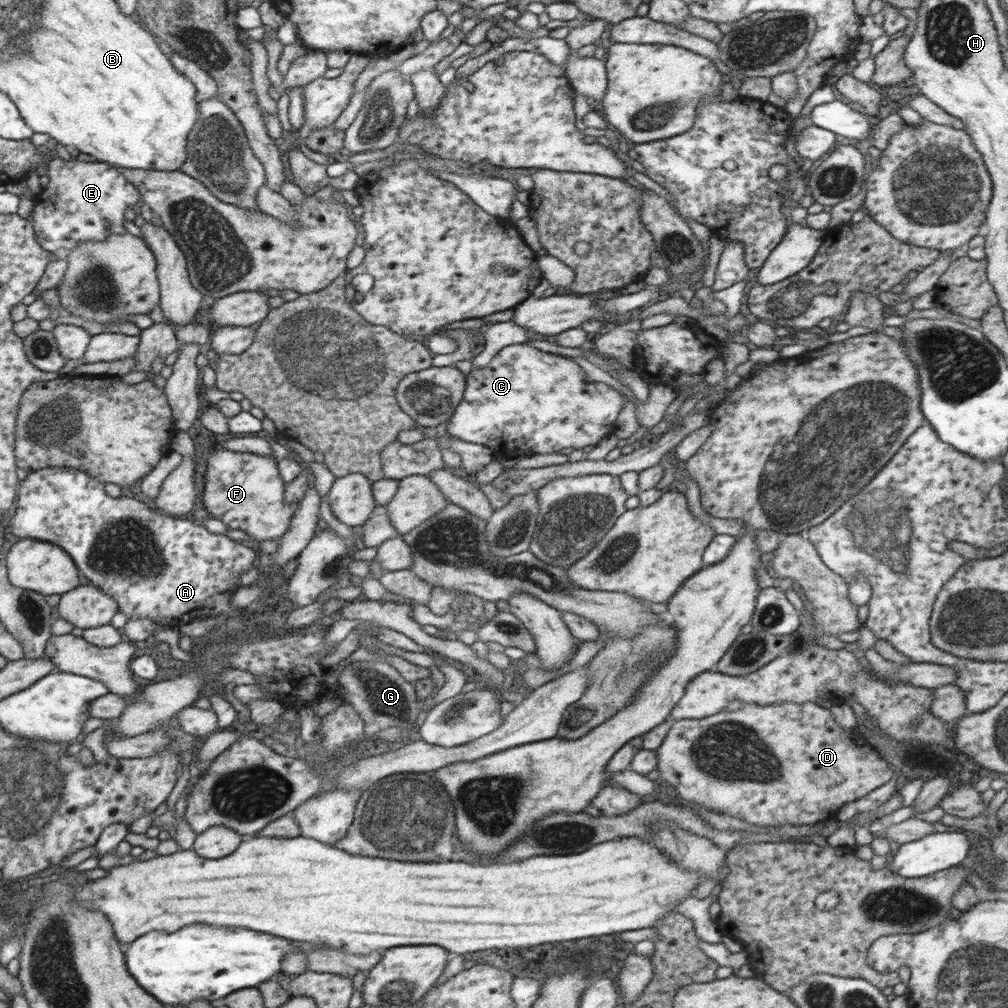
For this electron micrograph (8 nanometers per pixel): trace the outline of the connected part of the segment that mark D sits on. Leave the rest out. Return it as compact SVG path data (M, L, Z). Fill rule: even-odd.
M780 702L768 705L744 703L744 707L736 711L727 711L726 709L718 714L701 719L684 719L674 721L671 729L667 732L664 742L657 748L656 770L660 771L662 780L668 782L671 793L680 801L686 804L699 807L700 805L708 807L713 811L729 814L744 822L756 824L759 826L778 826L790 823L791 825L809 825L815 824L819 820L825 820L830 814L836 814L843 804L858 800L872 790L876 790L882 784L886 784L893 775L893 771L888 763L868 744L862 734L856 730L846 730L841 727L830 709L823 708L812 702L798 704L796 702Z

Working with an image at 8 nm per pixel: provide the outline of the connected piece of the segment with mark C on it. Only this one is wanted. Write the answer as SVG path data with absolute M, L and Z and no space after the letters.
M526 342L505 346L484 368L472 368L462 401L450 418L448 432L462 441L490 448L497 460L508 454L530 456L562 453L567 448L583 449L596 445L617 430L616 420L629 399L602 382L586 382L586 373L566 356L536 349Z

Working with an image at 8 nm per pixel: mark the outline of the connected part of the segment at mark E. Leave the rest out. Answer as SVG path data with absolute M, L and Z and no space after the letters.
M58 157L48 162L47 176L48 185L42 188L34 198L34 208L30 217L39 232L38 238L41 246L53 255L53 260L45 270L38 290L34 291L36 299L41 299L41 293L44 290L60 288L68 270L68 258L72 250L82 246L86 241L106 241L113 234L122 234L124 232L124 212L132 206L139 208L144 200L139 188L134 187L134 184L130 183L130 180L126 179L120 170L100 161L85 162L77 158L66 161Z

